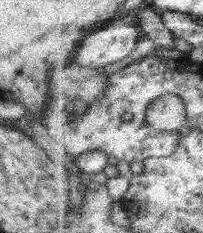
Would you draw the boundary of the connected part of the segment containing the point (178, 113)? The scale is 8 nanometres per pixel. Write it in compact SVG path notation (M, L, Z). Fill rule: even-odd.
M164 95L156 99L146 111L151 128L163 134L178 132L187 125L186 105L178 95Z

